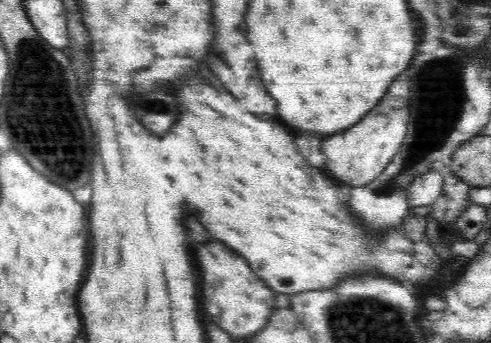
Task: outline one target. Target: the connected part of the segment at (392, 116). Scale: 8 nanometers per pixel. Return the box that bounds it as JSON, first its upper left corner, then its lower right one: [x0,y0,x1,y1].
[321,77,411,187]

